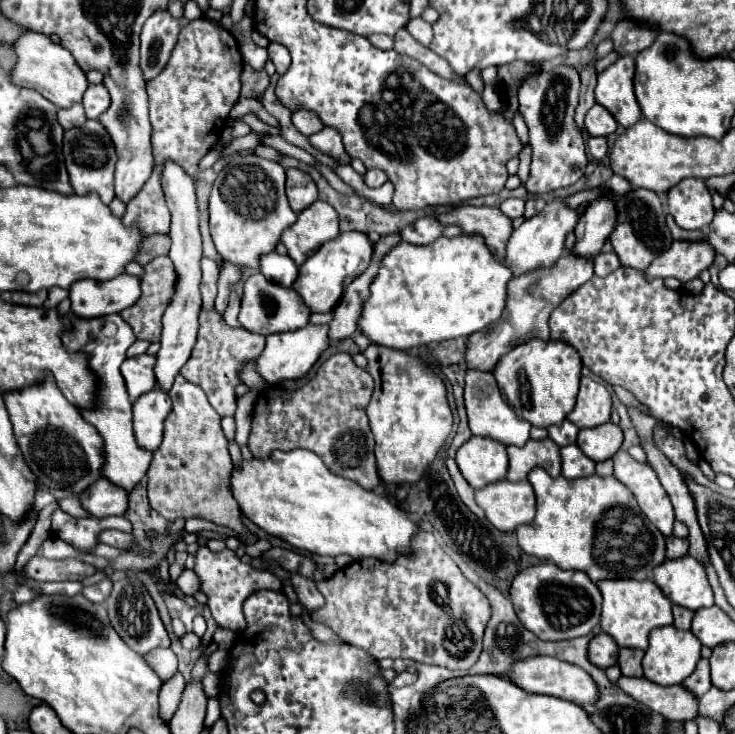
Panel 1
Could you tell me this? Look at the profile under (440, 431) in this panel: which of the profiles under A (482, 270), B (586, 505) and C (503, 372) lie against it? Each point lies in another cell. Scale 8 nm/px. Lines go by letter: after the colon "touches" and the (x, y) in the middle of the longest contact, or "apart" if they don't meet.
A: touches (387, 347)
B: apart
C: apart

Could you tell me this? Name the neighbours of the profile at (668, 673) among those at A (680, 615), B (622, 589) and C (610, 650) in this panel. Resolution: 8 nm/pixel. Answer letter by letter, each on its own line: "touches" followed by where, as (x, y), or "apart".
A: touches (680, 629)
B: touches (652, 630)
C: apart

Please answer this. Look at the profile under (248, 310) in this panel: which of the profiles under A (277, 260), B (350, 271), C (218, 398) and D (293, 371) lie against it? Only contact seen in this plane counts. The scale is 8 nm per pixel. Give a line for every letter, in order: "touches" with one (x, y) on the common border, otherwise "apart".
A: touches (273, 281)
B: touches (302, 298)
C: touches (253, 331)
D: touches (287, 331)

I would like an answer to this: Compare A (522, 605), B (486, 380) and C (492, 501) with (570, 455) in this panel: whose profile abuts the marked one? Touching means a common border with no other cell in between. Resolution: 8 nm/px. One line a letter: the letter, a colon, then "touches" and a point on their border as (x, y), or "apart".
A: apart
B: apart
C: apart

